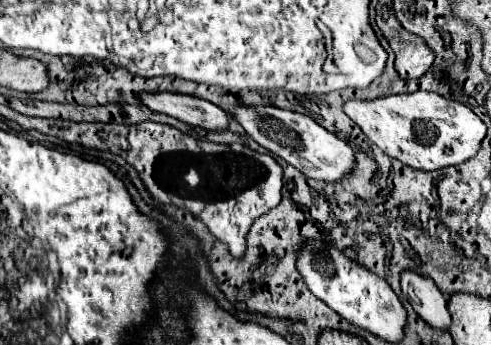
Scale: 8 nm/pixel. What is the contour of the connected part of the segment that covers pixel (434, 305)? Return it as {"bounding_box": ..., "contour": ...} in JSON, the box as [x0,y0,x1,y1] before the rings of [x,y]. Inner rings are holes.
{"bounding_box":[401,269,451,329],"contour":[[[405,269],[401,271],[401,289],[407,293],[407,301],[421,319],[425,319],[435,329],[449,329],[451,317],[447,311],[447,299],[431,277]]]}

